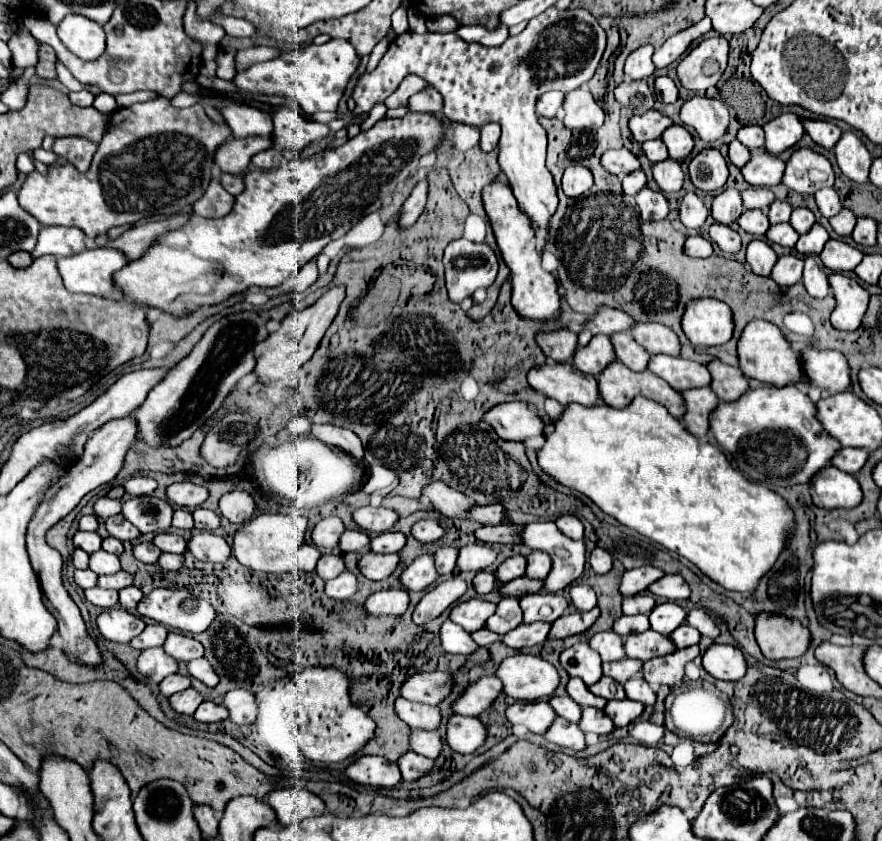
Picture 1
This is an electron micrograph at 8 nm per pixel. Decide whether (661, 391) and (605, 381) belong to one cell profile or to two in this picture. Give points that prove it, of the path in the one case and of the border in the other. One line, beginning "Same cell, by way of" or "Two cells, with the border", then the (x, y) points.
Same cell, by way of (658, 389), (615, 387)

